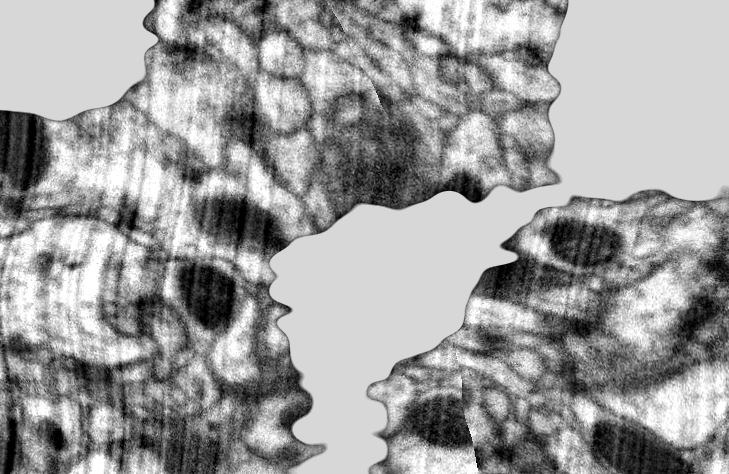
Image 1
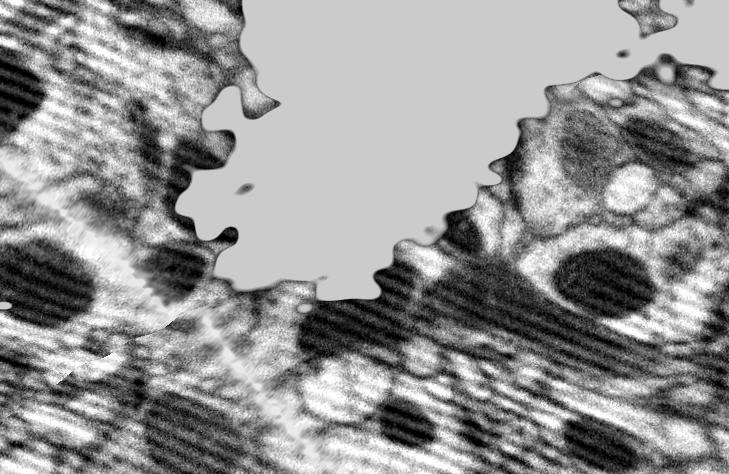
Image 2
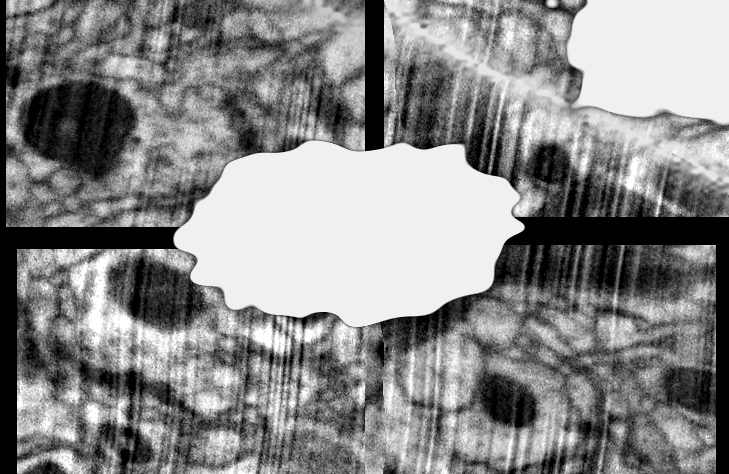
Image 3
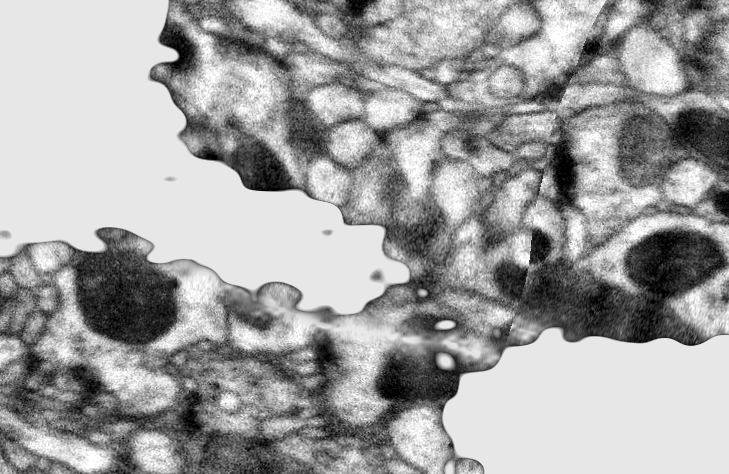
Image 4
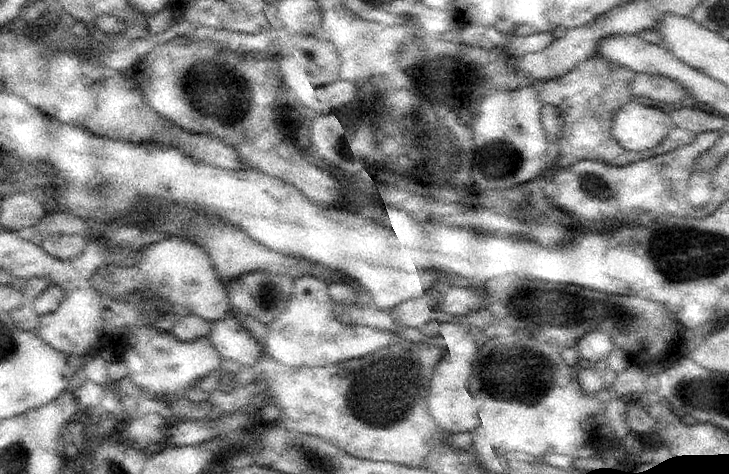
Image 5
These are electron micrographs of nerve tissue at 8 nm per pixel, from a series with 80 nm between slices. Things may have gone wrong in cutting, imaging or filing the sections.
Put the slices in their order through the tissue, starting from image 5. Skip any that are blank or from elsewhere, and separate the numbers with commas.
5, 1, 3, 2, 4

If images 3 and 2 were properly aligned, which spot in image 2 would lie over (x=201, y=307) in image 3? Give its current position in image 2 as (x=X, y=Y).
(x=82, y=300)

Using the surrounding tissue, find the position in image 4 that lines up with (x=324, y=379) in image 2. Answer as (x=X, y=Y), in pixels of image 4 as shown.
(x=415, y=428)

